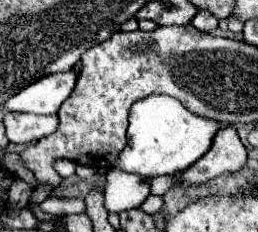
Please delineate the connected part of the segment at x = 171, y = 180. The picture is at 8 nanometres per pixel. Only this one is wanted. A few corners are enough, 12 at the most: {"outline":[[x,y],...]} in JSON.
{"outline":[[175,176],[151,180],[151,194],[163,196],[175,184]]}

